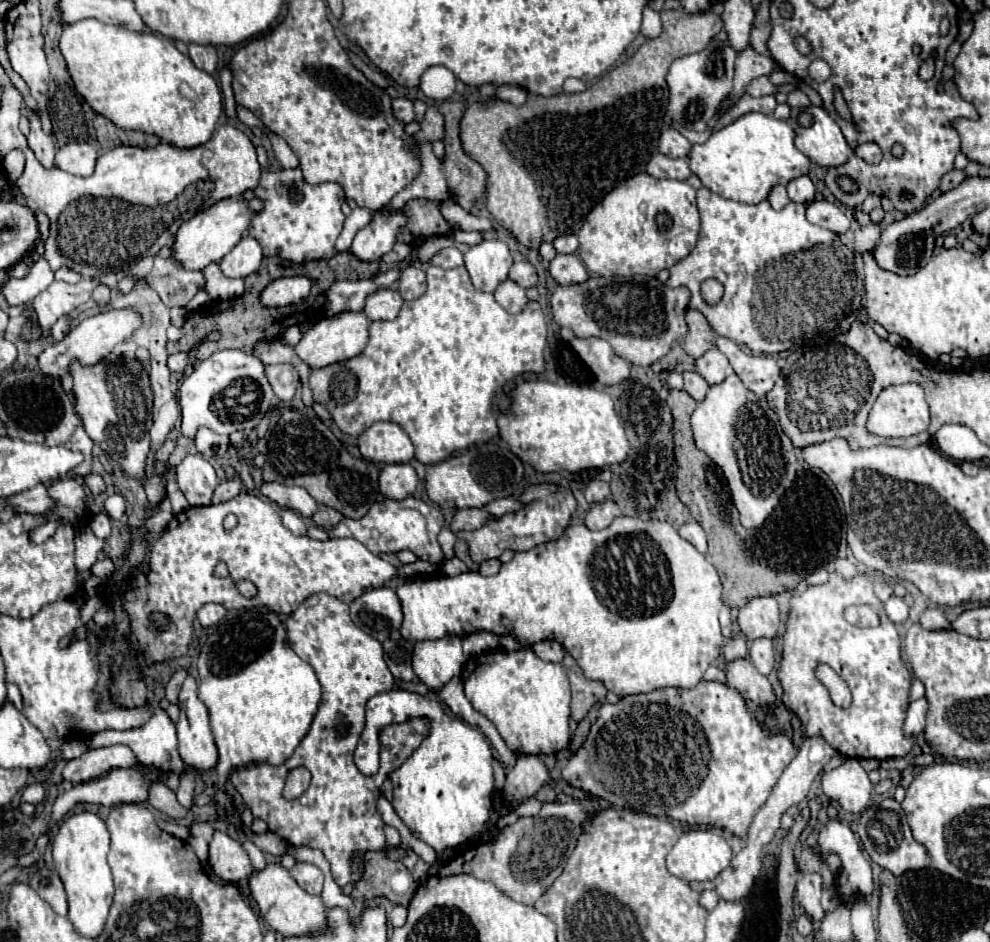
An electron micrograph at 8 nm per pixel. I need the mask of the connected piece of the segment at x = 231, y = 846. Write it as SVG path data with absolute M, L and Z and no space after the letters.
M219 830L209 844L209 864L223 882L239 882L253 872L251 860L241 842Z

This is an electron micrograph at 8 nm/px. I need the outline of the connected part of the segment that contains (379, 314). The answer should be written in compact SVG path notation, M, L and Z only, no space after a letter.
M381 288L379 292L371 294L365 302L365 314L369 320L393 320L397 318L403 306L403 298L393 288Z

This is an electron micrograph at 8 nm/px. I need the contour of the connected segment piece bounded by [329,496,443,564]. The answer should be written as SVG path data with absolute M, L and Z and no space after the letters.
M407 496L403 500L385 498L383 502L375 502L365 518L361 518L361 520L343 518L339 526L329 530L329 536L355 538L361 544L365 544L367 548L371 548L375 554L399 552L399 550L409 548L419 560L427 560L433 564L439 564L443 560L443 552L437 542L437 534L439 534L439 530L427 530L427 520L419 512L419 500L413 496Z

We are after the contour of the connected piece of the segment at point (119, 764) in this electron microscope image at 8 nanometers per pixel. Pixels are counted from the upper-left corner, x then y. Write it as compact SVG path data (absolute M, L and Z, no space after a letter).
M117 744L109 748L89 748L79 758L67 760L63 768L63 778L69 780L71 784L81 784L101 778L113 768L131 768L135 764L137 764L137 756L125 744Z

